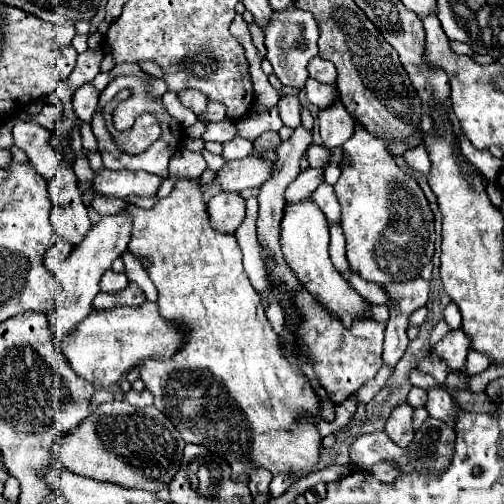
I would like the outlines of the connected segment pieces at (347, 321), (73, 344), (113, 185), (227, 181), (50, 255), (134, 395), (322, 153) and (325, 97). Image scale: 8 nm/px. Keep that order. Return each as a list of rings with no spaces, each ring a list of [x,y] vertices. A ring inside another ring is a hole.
[[[312,197],[304,199],[304,203],[290,203],[284,209],[284,217],[280,223],[280,247],[286,263],[296,273],[298,281],[324,305],[328,311],[340,315],[344,327],[350,327],[356,317],[366,317],[368,303],[342,279],[342,275],[334,269],[328,255],[328,223],[320,207],[312,203]]]
[[[142,303],[140,307],[116,307],[98,311],[92,309],[90,315],[62,341],[62,353],[82,379],[94,387],[108,387],[118,383],[118,379],[130,371],[138,361],[146,361],[154,355],[170,357],[182,345],[182,329],[176,323],[164,321],[158,313],[156,303]]]
[[[108,171],[96,173],[92,187],[100,195],[112,195],[118,199],[134,197],[154,197],[164,179],[146,171]]]
[[[244,157],[236,161],[226,161],[220,171],[216,171],[214,183],[220,187],[220,191],[232,191],[238,193],[248,187],[260,187],[266,179],[270,179],[272,165],[268,165],[264,159],[256,157]]]
[[[62,239],[56,241],[54,245],[50,245],[50,249],[46,251],[46,257],[44,257],[46,267],[48,267],[52,273],[56,273],[56,271],[60,269],[62,261],[70,255],[70,251],[72,251],[72,247],[68,247],[68,243],[64,243]]]
[[[132,389],[132,391],[128,391],[124,395],[124,399],[134,407],[146,407],[146,405],[152,405],[152,401],[154,401],[154,397],[152,397],[152,393],[148,389],[144,389],[144,391],[134,391]]]
[[[312,143],[308,147],[308,151],[306,151],[306,157],[308,157],[310,167],[324,167],[326,161],[328,161],[328,155],[330,153],[322,145],[316,145],[316,143]]]
[[[308,79],[308,83],[304,85],[304,91],[306,91],[306,99],[318,109],[328,107],[328,103],[332,103],[332,97],[336,95],[336,87],[316,83],[316,79]]]

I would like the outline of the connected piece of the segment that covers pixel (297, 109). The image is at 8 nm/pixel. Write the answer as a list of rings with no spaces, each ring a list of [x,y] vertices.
[[[284,95],[278,101],[278,111],[280,111],[280,119],[284,121],[284,125],[296,129],[300,125],[302,119],[302,103],[298,101],[298,97],[292,95]]]

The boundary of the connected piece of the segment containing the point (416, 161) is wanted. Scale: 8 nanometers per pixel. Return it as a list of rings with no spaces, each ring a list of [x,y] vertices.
[[[418,145],[418,147],[414,147],[414,149],[410,149],[410,151],[406,151],[404,153],[404,159],[406,159],[406,163],[414,169],[414,171],[420,171],[420,173],[428,173],[428,169],[430,169],[430,159],[428,159],[428,155],[426,155],[426,149],[424,149],[424,145]]]

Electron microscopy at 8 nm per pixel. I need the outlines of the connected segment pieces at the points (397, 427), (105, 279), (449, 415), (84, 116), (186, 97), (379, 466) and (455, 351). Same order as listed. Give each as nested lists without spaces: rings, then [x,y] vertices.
[[[402,403],[400,407],[396,407],[392,413],[390,413],[390,419],[386,421],[386,433],[388,437],[404,447],[406,443],[412,443],[412,435],[414,435],[414,429],[412,429],[412,407],[408,403]]]
[[[108,269],[108,271],[102,275],[102,281],[100,281],[100,289],[102,289],[104,293],[122,291],[124,285],[128,285],[126,273],[114,273],[112,269]]]
[[[434,387],[434,389],[428,389],[428,403],[426,403],[426,409],[428,409],[428,415],[434,417],[434,419],[440,419],[440,421],[454,421],[456,419],[456,407],[452,407],[452,399],[450,399],[450,393],[444,389],[444,387]]]
[[[92,83],[82,85],[74,93],[72,107],[74,107],[74,113],[78,115],[80,121],[84,121],[84,123],[92,121],[92,115],[96,113],[96,107],[98,107],[98,91],[92,87]]]
[[[186,89],[186,91],[182,91],[178,97],[180,97],[180,101],[182,101],[184,107],[192,109],[192,111],[196,113],[196,117],[202,119],[202,115],[206,113],[206,103],[208,103],[208,99],[206,99],[200,91],[196,91],[196,89]]]
[[[380,461],[380,463],[376,463],[376,465],[370,469],[370,473],[372,473],[376,479],[380,479],[382,483],[394,483],[394,481],[398,479],[398,475],[400,475],[398,465],[396,465],[394,461]]]
[[[462,329],[450,331],[440,343],[436,343],[434,353],[448,363],[450,371],[462,371],[466,363],[466,355],[470,351],[470,339],[464,335]]]

